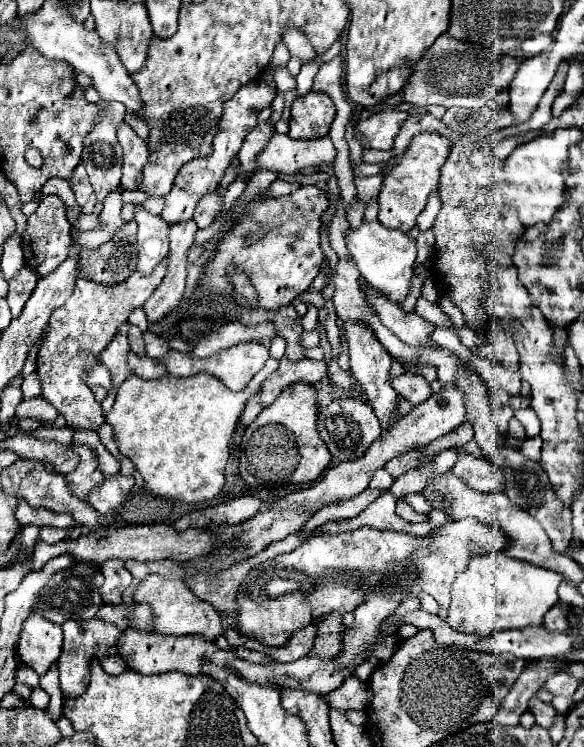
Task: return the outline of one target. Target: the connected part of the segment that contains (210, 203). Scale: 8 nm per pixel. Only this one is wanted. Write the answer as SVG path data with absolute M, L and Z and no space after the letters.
M217 190L217 194L213 192L213 194L207 194L207 196L203 196L201 200L199 200L199 204L197 204L197 208L195 208L195 214L193 214L193 220L197 222L197 226L199 228L207 228L211 222L213 222L213 218L215 218L215 214L219 212L219 208L221 208L221 196L219 196L219 190Z

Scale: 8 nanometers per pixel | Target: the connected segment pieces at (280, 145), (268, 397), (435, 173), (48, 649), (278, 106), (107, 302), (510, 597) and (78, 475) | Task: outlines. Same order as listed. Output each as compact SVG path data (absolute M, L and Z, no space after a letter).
M273 134L269 144L257 156L257 168L253 172L245 172L239 158L231 160L231 166L237 170L237 178L249 182L257 172L271 170L275 174L297 174L309 166L331 164L335 158L335 146L331 138L315 138L315 140L291 140L287 134Z
M281 358L279 368L261 386L261 392L259 392L261 406L269 406L283 392L283 388L295 382L317 384L323 378L323 374L327 374L325 360L301 359L291 362L287 358Z
M421 132L413 136L407 152L399 158L397 166L383 178L383 188L379 192L379 222L385 228L409 232L415 228L415 218L423 212L427 198L439 186L439 168L449 156L451 140L439 132Z
M33 612L23 624L23 632L17 644L17 656L25 666L33 668L41 676L61 656L61 644L61 626Z
M277 93L277 96L275 97L271 104L273 113L271 118L268 120L268 122L271 122L273 128L275 128L275 124L281 119L281 115L284 110L284 105L285 105L284 95L281 93Z
M163 260L151 276L139 276L139 272L133 272L131 278L113 286L97 284L87 278L77 278L69 302L53 312L47 334L39 342L35 372L41 380L41 398L51 402L57 412L67 420L67 426L71 426L73 430L97 430L105 422L101 404L95 402L93 392L85 384L83 376L101 362L101 354L115 338L119 326L127 322L129 314L135 308L147 302L149 294L153 294L165 274L167 260Z
M487 554L471 558L467 570L457 576L451 590L451 606L447 622L467 634L493 634L543 624L543 616L559 602L557 588L563 576L523 560L513 560L503 554Z
M71 444L71 448L79 454L81 462L79 462L79 466L71 474L67 474L67 482L71 484L71 490L75 492L75 496L85 500L87 492L103 480L103 474L99 470L97 456L95 456L95 452L91 448L75 446L75 444Z

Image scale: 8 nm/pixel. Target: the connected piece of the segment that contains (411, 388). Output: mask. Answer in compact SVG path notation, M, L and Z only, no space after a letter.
M405 372L405 374L397 376L397 378L393 378L393 388L403 398L407 398L411 404L421 404L423 400L427 400L431 396L429 382L423 376L411 374L411 372Z

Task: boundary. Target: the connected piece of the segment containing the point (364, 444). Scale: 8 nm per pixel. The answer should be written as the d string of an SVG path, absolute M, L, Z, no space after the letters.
M337 398L333 400L323 412L319 412L317 428L321 432L323 442L327 444L329 452L339 460L357 460L361 458L367 448L381 436L379 420L369 404L363 404L353 398Z

